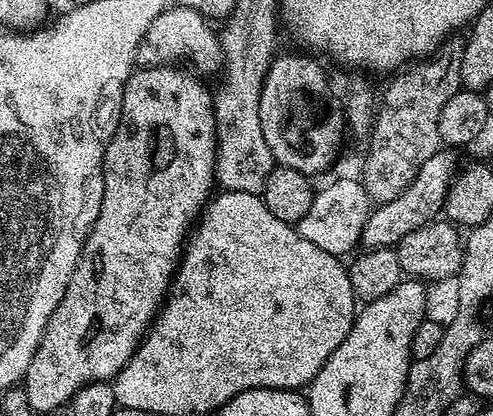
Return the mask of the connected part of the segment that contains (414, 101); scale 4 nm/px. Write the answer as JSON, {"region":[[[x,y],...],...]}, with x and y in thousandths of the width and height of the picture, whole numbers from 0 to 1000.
{"region":[[[915,84],[897,101],[888,125],[842,144],[789,188],[791,207],[771,224],[771,250],[746,322],[751,351],[734,397],[730,433],[753,486],[803,478],[844,430],[852,401],[892,363],[892,267],[937,212],[933,142],[941,99]]]}

